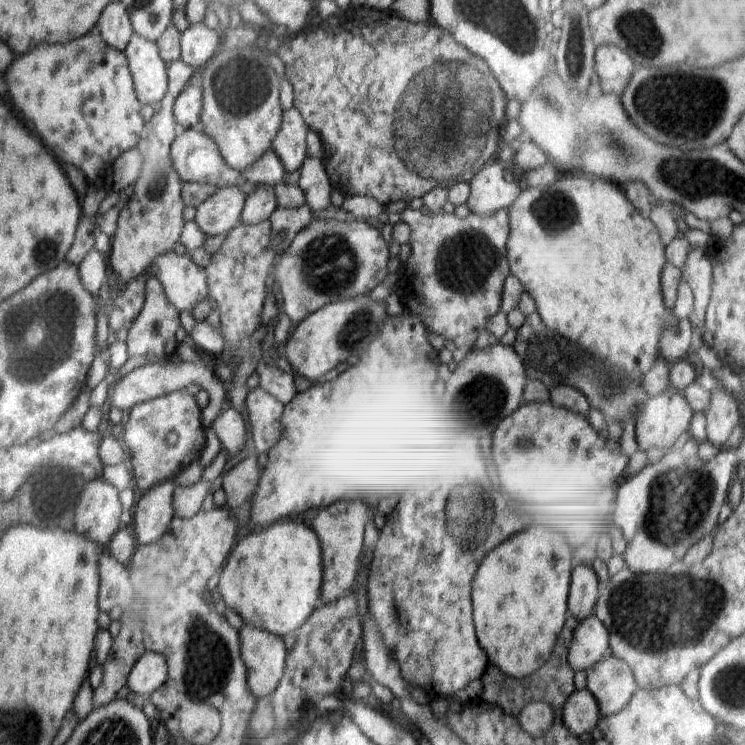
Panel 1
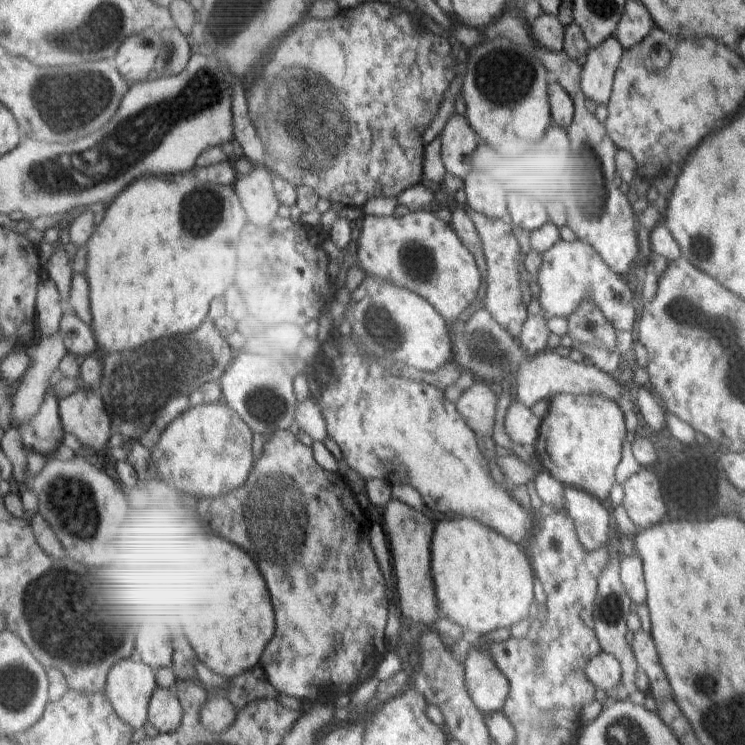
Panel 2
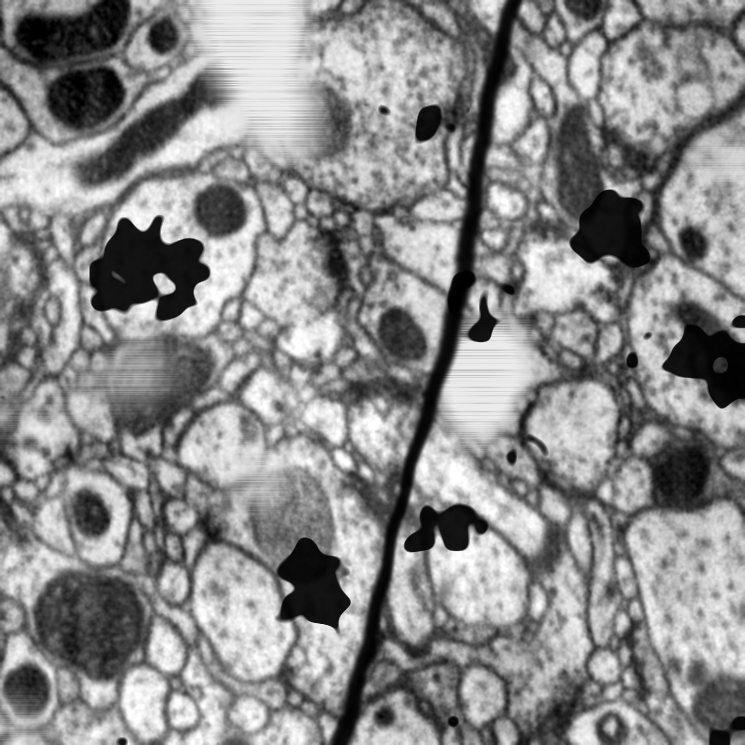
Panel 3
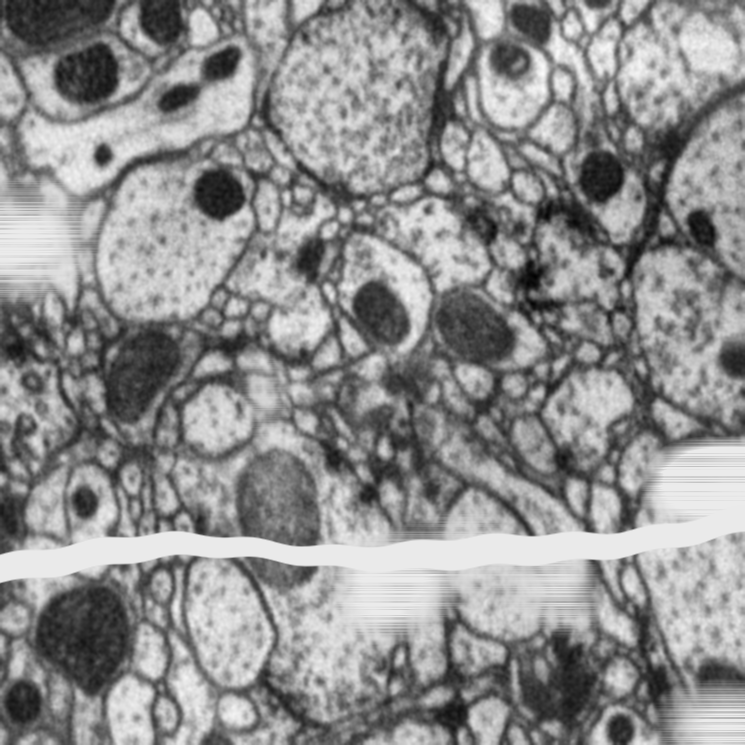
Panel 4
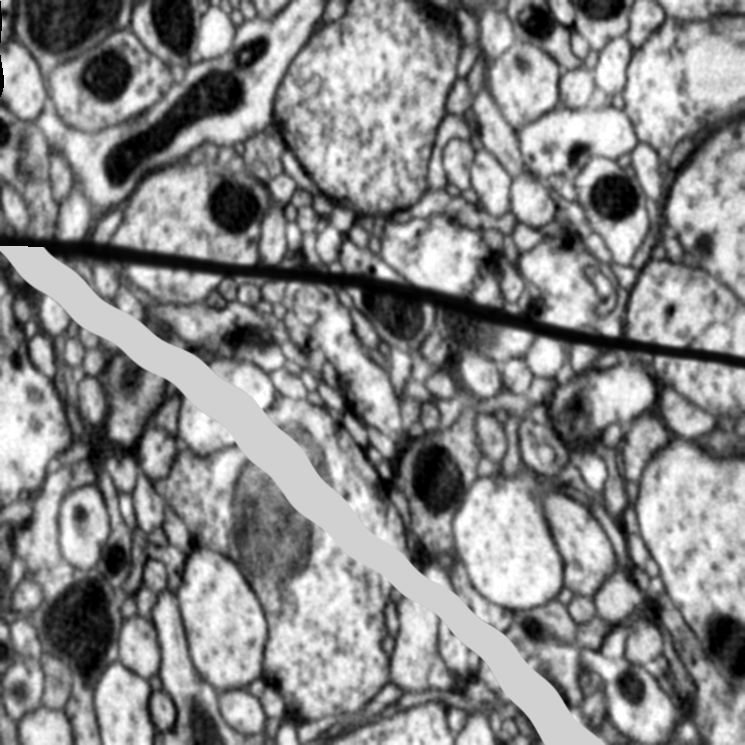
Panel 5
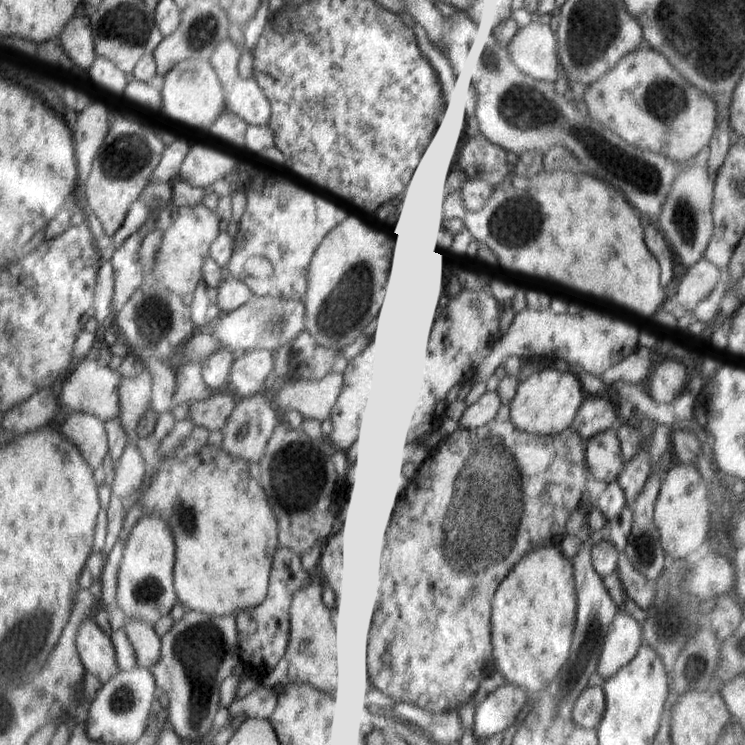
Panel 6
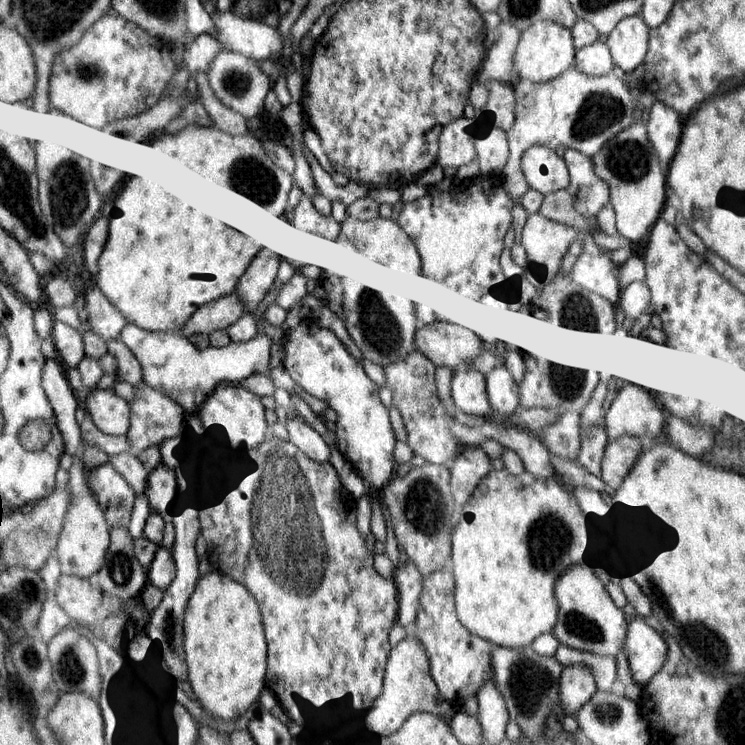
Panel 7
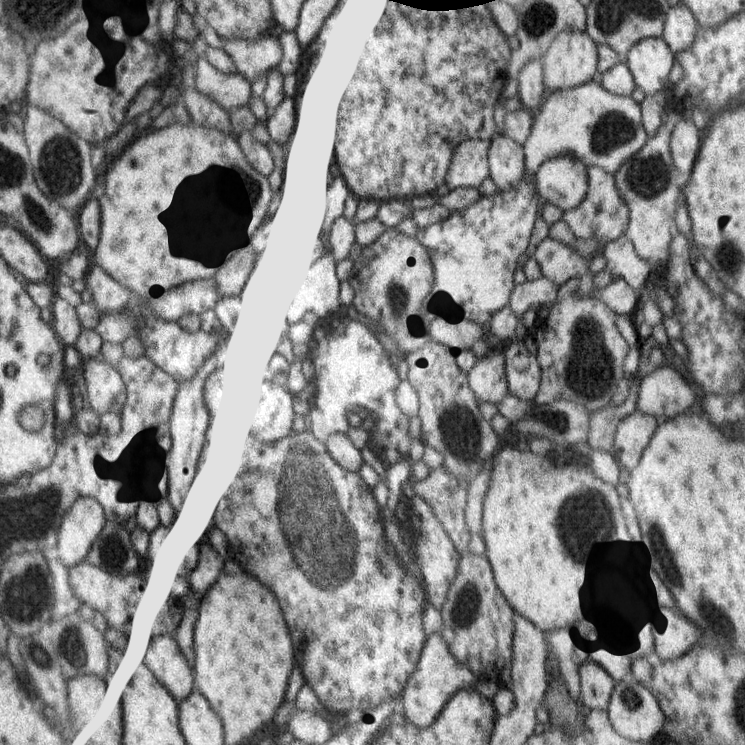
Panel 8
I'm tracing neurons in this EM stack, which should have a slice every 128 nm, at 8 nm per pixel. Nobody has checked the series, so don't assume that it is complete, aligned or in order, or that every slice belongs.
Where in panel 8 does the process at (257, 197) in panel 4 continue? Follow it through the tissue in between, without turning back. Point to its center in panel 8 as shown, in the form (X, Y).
(231, 279)

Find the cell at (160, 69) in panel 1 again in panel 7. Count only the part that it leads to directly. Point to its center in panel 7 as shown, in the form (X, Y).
(629, 41)

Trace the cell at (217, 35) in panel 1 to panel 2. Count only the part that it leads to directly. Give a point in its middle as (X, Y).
(548, 31)

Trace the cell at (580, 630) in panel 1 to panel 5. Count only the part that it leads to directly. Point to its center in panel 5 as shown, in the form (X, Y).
(140, 647)

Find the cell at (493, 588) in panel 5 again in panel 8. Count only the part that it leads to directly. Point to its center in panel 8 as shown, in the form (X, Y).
(546, 527)

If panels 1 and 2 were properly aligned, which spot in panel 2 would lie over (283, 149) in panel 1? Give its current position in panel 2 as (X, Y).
(461, 149)

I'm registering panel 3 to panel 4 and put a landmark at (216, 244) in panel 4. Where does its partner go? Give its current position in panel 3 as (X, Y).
(228, 257)

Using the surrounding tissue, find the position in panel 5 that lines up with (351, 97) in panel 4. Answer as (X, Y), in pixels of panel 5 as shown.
(353, 107)

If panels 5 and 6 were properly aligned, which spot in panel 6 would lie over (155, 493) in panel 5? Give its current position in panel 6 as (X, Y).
(606, 480)

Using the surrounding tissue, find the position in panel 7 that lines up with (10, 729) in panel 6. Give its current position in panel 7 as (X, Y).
(725, 743)

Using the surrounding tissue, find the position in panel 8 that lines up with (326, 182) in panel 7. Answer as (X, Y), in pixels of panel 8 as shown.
(342, 201)

